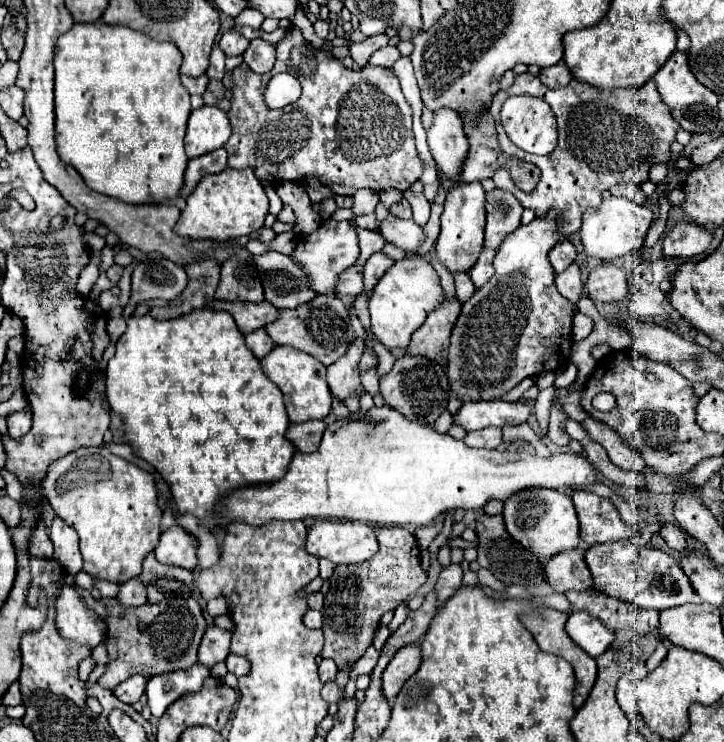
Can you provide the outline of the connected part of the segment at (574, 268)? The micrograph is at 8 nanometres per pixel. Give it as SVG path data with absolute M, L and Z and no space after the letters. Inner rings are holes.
M572 263L566 271L556 275L556 287L558 291L570 299L572 303L576 303L582 295L582 277L580 277L580 267L576 263Z

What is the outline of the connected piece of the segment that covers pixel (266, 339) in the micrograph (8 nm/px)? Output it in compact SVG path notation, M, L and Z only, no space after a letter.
M258 329L258 331L252 331L246 335L246 345L258 359L262 359L264 355L268 355L272 351L274 341L270 339L270 335L264 329Z

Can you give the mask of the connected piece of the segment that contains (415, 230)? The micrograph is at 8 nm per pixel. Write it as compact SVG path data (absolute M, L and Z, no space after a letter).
M388 215L380 223L378 233L384 237L386 243L392 243L392 245L396 245L398 249L402 249L406 253L414 253L420 247L422 239L424 239L422 227L418 227L412 219L404 221L404 219L398 219L394 215Z

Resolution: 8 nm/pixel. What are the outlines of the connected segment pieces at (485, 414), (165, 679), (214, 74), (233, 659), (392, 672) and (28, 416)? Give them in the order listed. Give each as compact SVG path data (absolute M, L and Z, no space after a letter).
M480 401L480 403L462 403L454 415L454 423L466 431L476 431L484 427L504 427L520 425L530 417L530 409L524 401Z
M202 663L192 665L186 671L172 671L164 675L154 675L154 679L148 681L146 695L148 705L152 709L154 717L162 717L162 713L172 705L180 695L198 691L202 687L202 681L210 675L210 669Z
M216 45L214 51L212 51L212 57L210 57L210 67L208 67L206 75L208 75L210 79L222 79L224 73L226 73L224 61L226 61L226 55L224 55L224 51L220 51L220 47Z
M228 655L226 665L228 665L228 671L234 673L236 677L242 677L242 675L246 675L250 671L250 663L242 655Z
M412 643L412 645L406 645L404 649L400 649L394 655L394 659L388 663L388 667L386 667L384 675L382 675L384 677L382 689L384 689L384 695L386 695L386 699L390 703L396 699L396 695L402 689L404 681L408 681L418 671L420 659L422 659L420 645Z
M26 407L24 411L16 411L16 413L10 413L6 415L6 421L8 421L8 435L12 439L20 439L24 437L30 427L32 427L32 411Z

